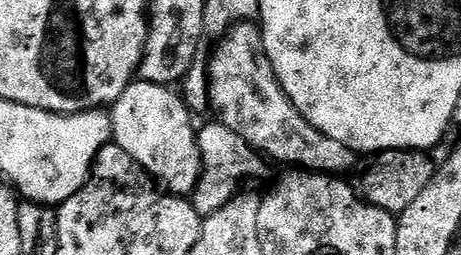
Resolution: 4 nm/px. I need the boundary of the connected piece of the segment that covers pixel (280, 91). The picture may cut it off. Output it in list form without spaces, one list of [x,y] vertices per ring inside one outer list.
[[[242,21],[239,25],[233,25],[223,37],[219,38],[216,54],[212,62],[207,62],[208,71],[208,100],[211,112],[217,113],[219,124],[225,129],[234,131],[246,143],[251,145],[257,154],[265,153],[276,161],[281,161],[284,167],[299,167],[301,170],[311,170],[314,173],[333,175],[347,174],[347,169],[352,169],[358,160],[355,149],[342,143],[339,136],[329,134],[325,130],[314,127],[311,120],[301,113],[286,95],[270,59],[264,55],[264,34],[259,24],[252,21]]]

